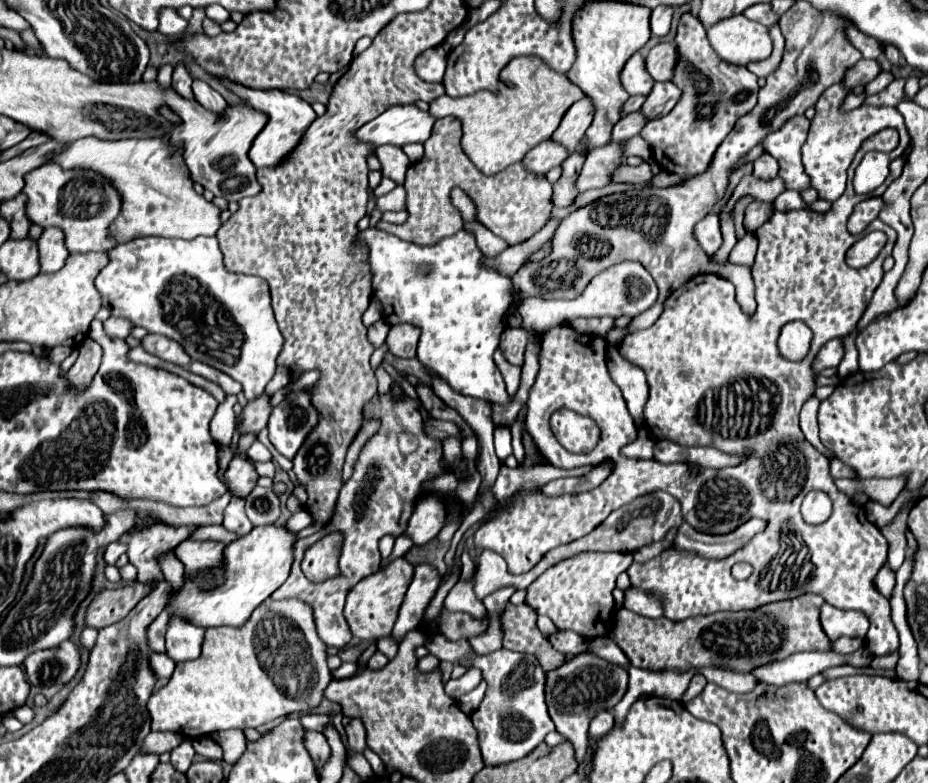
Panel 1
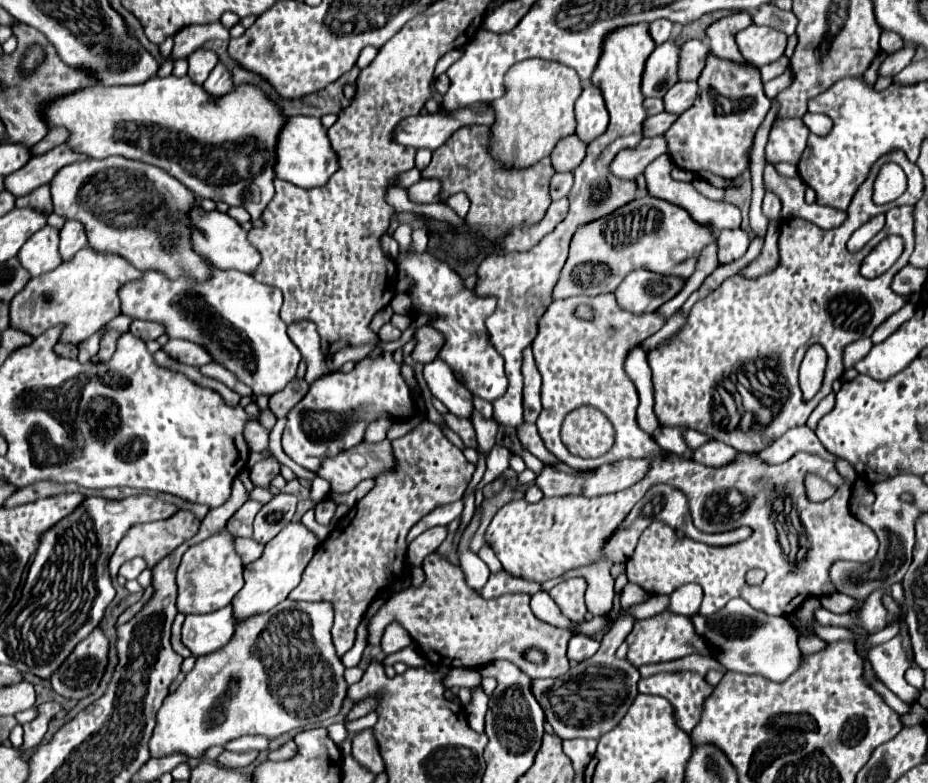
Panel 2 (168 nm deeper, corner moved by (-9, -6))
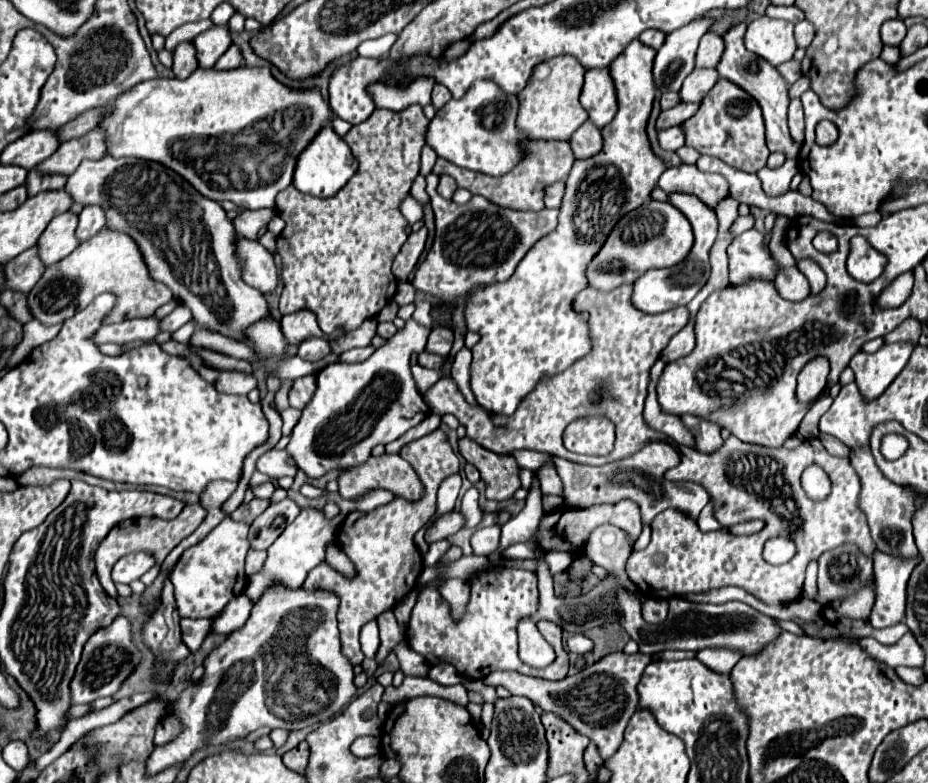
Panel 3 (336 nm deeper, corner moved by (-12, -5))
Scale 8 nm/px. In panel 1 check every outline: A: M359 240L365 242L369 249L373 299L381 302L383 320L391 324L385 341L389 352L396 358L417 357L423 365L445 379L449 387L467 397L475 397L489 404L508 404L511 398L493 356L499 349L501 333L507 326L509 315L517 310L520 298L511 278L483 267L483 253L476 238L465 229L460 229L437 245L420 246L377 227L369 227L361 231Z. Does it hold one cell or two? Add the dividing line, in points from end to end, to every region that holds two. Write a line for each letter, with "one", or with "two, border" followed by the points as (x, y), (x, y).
A: two, border (391, 326), (399, 322), (409, 322), (420, 330), (416, 347), (417, 356)

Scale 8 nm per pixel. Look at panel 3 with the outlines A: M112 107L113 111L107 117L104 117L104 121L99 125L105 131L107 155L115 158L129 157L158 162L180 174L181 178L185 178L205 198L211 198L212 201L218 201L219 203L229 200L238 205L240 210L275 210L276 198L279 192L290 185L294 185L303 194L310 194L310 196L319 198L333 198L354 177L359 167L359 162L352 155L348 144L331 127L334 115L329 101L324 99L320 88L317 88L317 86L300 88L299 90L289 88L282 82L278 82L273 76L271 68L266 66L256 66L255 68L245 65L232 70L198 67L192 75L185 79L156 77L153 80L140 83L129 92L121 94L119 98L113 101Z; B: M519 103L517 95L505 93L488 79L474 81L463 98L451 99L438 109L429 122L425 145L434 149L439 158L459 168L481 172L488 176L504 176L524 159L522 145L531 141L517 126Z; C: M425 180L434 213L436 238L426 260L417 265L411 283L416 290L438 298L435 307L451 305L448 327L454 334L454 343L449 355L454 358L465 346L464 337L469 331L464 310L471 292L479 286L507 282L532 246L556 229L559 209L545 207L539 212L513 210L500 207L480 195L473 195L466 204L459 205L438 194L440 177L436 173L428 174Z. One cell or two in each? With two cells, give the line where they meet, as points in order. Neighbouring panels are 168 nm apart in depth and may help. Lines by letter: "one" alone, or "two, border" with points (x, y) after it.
A: two, border (330, 125), (326, 125), (296, 158), (292, 178), (293, 184)
B: one
C: one

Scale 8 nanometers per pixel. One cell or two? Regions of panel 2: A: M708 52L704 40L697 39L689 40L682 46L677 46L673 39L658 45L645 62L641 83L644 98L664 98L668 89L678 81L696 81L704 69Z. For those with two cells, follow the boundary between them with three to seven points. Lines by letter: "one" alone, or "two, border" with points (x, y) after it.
A: two, border (680, 46), (676, 68), (679, 80)

